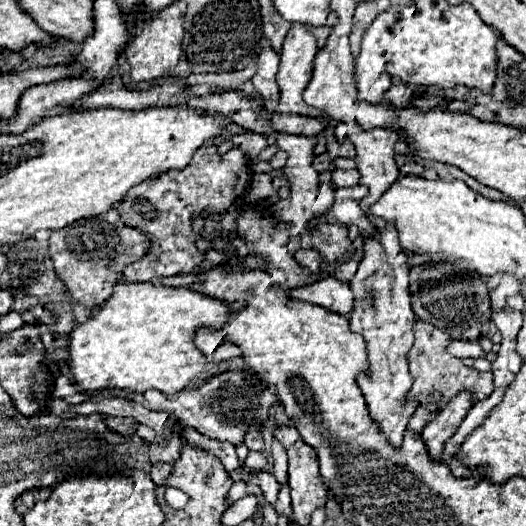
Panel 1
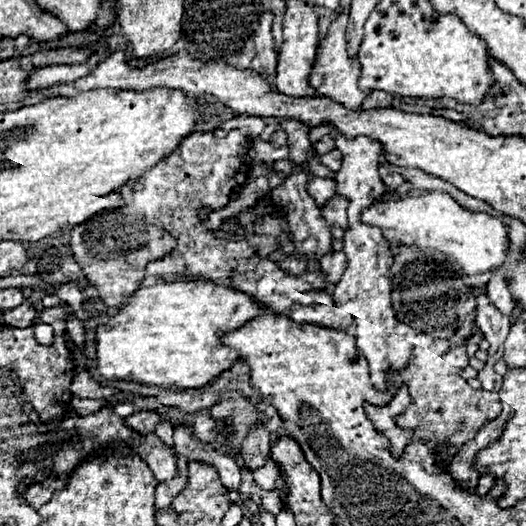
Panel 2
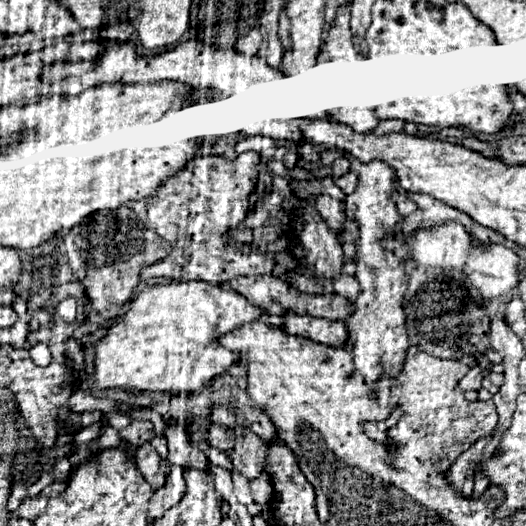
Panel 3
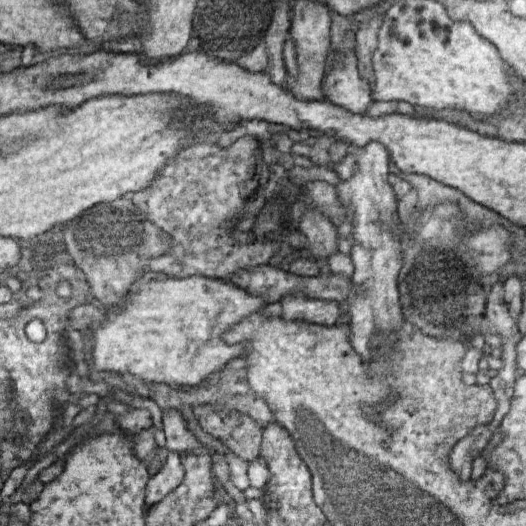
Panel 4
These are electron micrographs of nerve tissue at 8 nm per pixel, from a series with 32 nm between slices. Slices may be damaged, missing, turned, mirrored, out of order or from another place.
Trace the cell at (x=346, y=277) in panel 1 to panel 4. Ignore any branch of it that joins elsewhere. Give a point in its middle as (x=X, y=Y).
(x=338, y=263)

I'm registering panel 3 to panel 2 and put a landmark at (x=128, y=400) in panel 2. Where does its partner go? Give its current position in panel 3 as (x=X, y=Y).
(x=122, y=410)

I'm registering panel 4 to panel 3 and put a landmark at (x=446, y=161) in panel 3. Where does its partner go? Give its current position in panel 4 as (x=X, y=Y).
(x=441, y=139)

